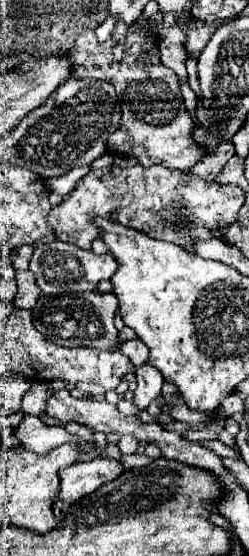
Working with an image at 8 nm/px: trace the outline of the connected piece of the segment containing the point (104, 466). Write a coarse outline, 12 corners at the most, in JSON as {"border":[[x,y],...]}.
{"border":[[107,456],[59,472],[57,522],[79,498],[113,482],[123,464]]}

